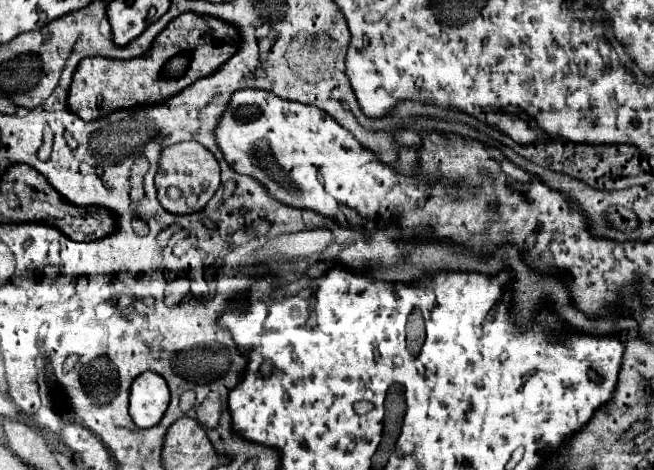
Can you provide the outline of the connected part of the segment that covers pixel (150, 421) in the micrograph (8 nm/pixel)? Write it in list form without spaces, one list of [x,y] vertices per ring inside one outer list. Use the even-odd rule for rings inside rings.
[[[142,372],[130,390],[130,416],[136,426],[154,426],[170,400],[170,390],[166,380],[156,372]]]

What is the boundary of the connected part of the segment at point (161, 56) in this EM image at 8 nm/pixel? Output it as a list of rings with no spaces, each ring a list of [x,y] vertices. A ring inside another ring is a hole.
[[[188,12],[178,16],[176,20],[172,20],[168,24],[168,28],[154,40],[152,48],[132,60],[110,60],[110,58],[84,58],[72,78],[70,90],[68,90],[68,110],[74,112],[80,120],[84,122],[94,122],[98,118],[106,118],[112,112],[118,110],[128,110],[128,108],[136,108],[136,106],[146,106],[146,104],[162,104],[166,100],[170,100],[174,94],[182,92],[184,88],[188,88],[192,82],[196,82],[198,78],[206,78],[212,72],[216,72],[220,68],[220,22],[216,18],[208,18],[206,22],[202,22],[200,18],[196,18],[196,14]],[[178,60],[182,64],[182,72],[180,74],[172,74],[168,70],[170,62]]]

